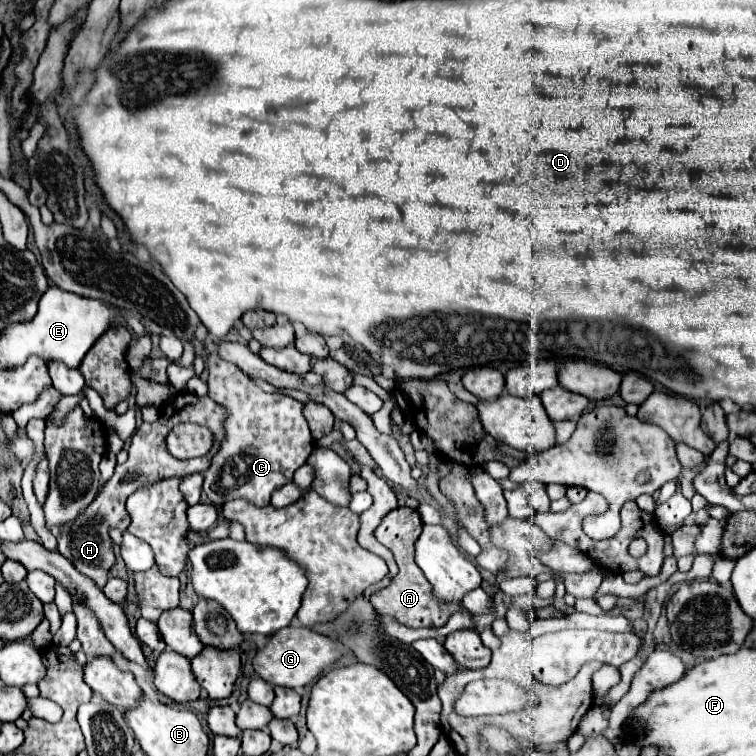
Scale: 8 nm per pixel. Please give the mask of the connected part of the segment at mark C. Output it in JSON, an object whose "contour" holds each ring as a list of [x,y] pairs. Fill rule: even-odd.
{"contour":[[[216,353],[208,359],[208,371],[208,395],[228,409],[228,437],[214,455],[212,465],[204,471],[204,493],[216,507],[232,499],[266,507],[272,491],[290,483],[294,471],[306,463],[314,449],[314,439],[302,415],[302,403],[288,395],[264,393],[240,367],[220,359]]]}

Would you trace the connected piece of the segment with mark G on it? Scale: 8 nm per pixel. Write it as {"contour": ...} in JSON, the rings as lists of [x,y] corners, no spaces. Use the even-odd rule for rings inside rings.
{"contour":[[[286,627],[276,631],[270,641],[256,651],[252,665],[254,671],[270,685],[290,687],[290,689],[302,689],[308,685],[316,675],[320,675],[328,665],[332,665],[336,659],[340,659],[344,647],[340,641],[332,641],[330,637],[306,629],[306,627]]]}

